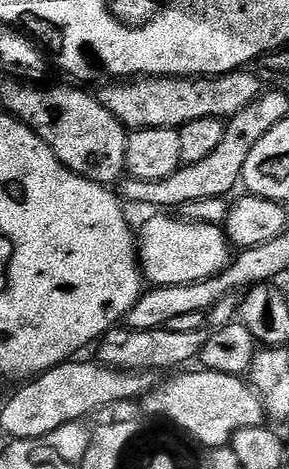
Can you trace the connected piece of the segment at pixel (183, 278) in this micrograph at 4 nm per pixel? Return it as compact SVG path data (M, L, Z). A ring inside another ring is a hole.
M175 214L151 215L155 216L149 217L137 232L139 267L148 285L164 288L201 282L225 271L231 263L233 248L220 225L202 224Z

